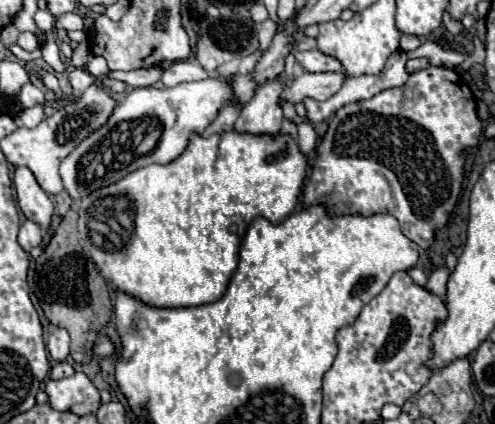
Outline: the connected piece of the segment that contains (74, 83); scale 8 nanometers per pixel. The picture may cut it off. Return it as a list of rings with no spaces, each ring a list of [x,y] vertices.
[[[77,67],[77,69],[71,69],[69,71],[69,83],[73,87],[73,97],[81,95],[83,89],[89,87],[93,81],[95,81],[95,75],[91,75],[87,71],[87,67]]]

